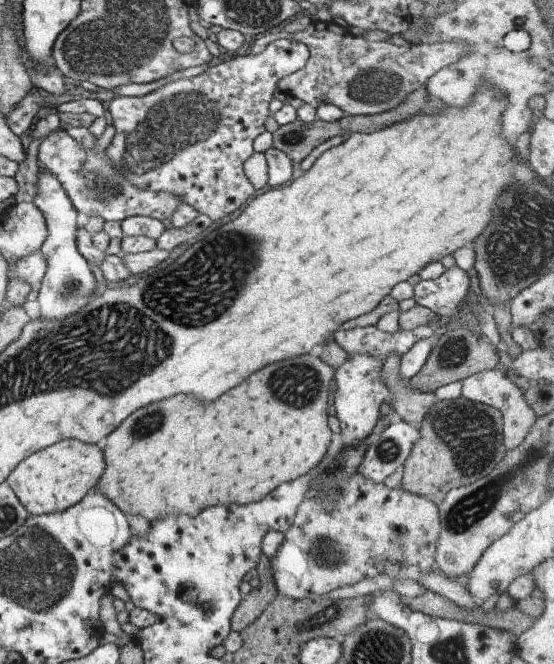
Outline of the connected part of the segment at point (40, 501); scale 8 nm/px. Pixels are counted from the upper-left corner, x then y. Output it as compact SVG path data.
M65 439L24 458L6 482L29 515L51 514L66 511L80 502L95 489L105 469L104 454L97 444Z

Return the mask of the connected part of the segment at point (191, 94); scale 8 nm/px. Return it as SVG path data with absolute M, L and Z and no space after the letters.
M277 39L275 42L268 44L264 52L260 52L260 54L252 55L249 53L243 56L230 55L230 59L213 66L204 72L204 74L200 74L200 76L181 78L169 82L161 88L158 88L158 90L154 90L144 96L138 96L136 98L117 97L115 100L112 100L110 105L106 108L109 122L116 129L114 140L112 140L110 147L106 149L106 154L108 154L108 158L110 158L110 164L112 164L128 182L132 182L132 184L138 186L138 188L149 189L156 192L170 192L170 194L175 194L178 198L182 198L182 203L185 203L184 196L186 196L186 202L188 202L189 206L192 206L199 215L205 215L212 221L222 220L222 218L230 216L230 214L236 212L242 204L246 204L256 192L256 188L252 186L250 180L246 177L243 167L244 162L255 152L253 150L254 140L266 131L266 120L268 120L272 114L269 106L270 102L274 99L277 84L282 78L289 77L290 74L296 73L306 66L308 58L309 51L304 44L291 39Z

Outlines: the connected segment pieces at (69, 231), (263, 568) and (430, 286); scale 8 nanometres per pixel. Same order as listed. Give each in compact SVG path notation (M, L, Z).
M42 166L37 175L36 188L38 194L32 203L44 216L48 236L42 244L41 252L46 260L47 270L42 280L42 286L38 294L38 308L42 320L64 320L72 314L76 314L90 298L99 290L93 271L89 263L80 255L76 246L76 223L77 211L72 206L70 198L60 182Z
M260 554L255 570L261 579L261 589L258 591L252 589L249 594L246 594L231 619L232 631L240 634L262 614L277 596L271 559L266 554Z
M446 269L436 279L422 280L414 287L416 305L429 309L444 321L453 320L462 302L469 301L470 278L464 270Z

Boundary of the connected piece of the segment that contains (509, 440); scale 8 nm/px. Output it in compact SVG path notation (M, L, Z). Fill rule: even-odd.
M489 369L468 376L462 380L462 395L465 400L484 404L497 410L503 415L503 440L507 450L516 448L526 438L526 434L532 430L537 417L526 404L526 400L518 386L510 380L508 371L500 372L497 369Z

